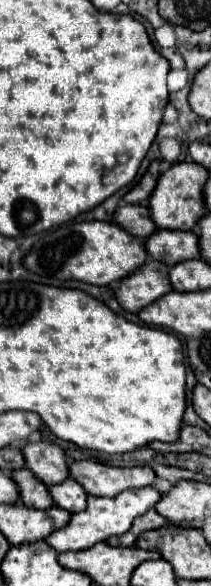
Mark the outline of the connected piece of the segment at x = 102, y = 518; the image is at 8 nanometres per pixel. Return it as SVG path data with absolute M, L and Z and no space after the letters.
M131 488L125 490L113 498L101 498L101 496L89 496L87 498L87 508L83 512L77 512L71 516L69 524L61 530L57 530L55 534L51 534L47 538L47 542L57 550L57 552L67 552L67 550L85 550L95 546L97 542L105 542L109 536L121 536L127 530L131 530L133 520L139 518L141 514L145 514L147 510L155 508L155 504L159 502L163 494L153 488Z

